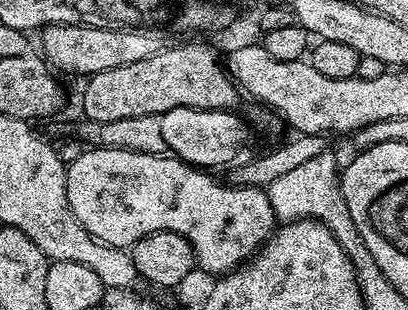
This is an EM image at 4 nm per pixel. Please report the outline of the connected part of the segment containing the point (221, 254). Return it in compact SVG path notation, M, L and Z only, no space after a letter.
M93 147L85 150L85 155L77 157L73 163L69 162L66 167L64 176L64 185L66 189L65 197L68 199L68 207L74 213L76 220L80 225L88 230L100 243L105 243L108 247L122 247L131 249L138 240L146 237L150 233L158 233L159 231L173 231L182 237L186 237L188 242L196 249L196 262L202 268L208 271L220 271L216 273L224 273L235 268L242 260L249 256L253 249L259 248L261 244L267 240L270 232L273 230L274 224L277 222L277 215L272 210L271 203L267 194L261 188L254 186L236 186L236 187L219 187L212 180L207 179L203 170L190 167L181 159L175 158L169 154L151 155L148 151L131 151L130 149L114 149L113 147Z

